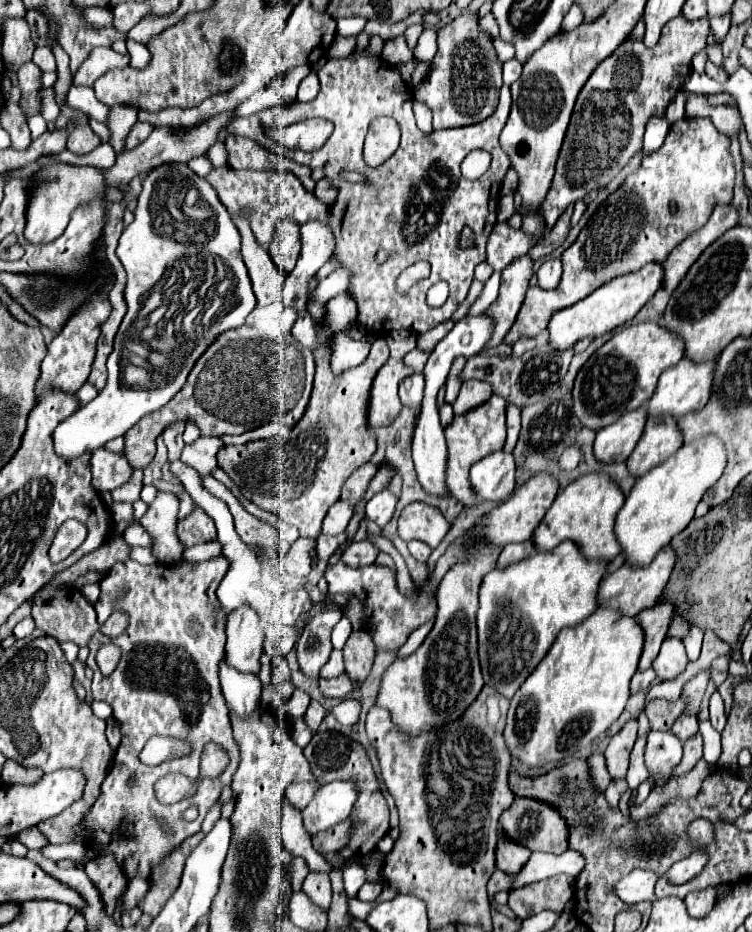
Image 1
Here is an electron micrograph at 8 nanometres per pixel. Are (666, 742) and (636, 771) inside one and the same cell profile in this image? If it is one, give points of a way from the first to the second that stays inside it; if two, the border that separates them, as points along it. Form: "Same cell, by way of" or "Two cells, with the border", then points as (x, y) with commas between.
Two cells, with the border (647, 735), (647, 745), (645, 748), (645, 762), (649, 774)

